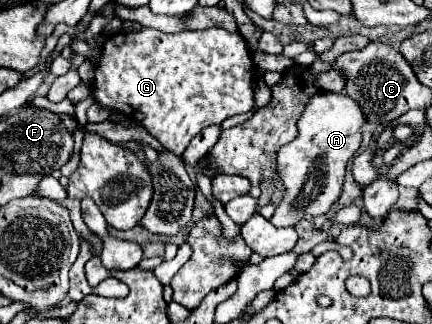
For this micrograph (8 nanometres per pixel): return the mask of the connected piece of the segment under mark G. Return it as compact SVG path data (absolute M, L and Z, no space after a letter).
M142 27L140 31L114 33L104 41L102 55L96 63L96 77L92 97L96 103L110 111L132 117L146 127L168 151L182 155L188 143L206 127L220 125L224 119L254 109L254 75L256 67L244 37L236 31L204 29L204 31L178 31L162 33Z

